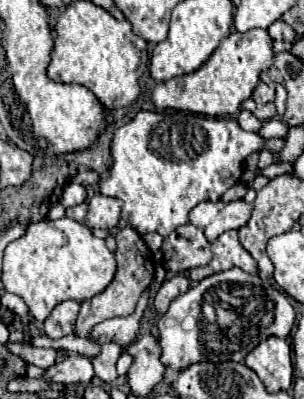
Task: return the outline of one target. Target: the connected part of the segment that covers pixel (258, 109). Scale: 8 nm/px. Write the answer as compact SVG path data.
M248 98L248 100L242 102L242 108L250 110L250 112L252 112L256 118L260 118L262 122L264 122L264 120L270 120L270 118L276 116L274 102L268 102L268 104L256 104L252 98Z

